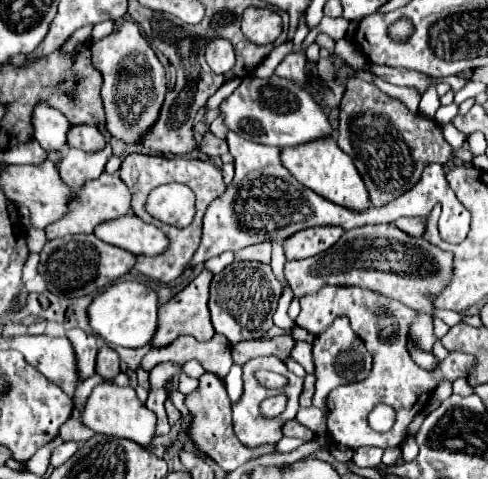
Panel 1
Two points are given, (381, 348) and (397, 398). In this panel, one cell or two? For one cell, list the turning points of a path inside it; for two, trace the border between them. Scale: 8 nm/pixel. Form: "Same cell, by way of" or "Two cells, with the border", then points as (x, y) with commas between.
Same cell, by way of (401, 375)

